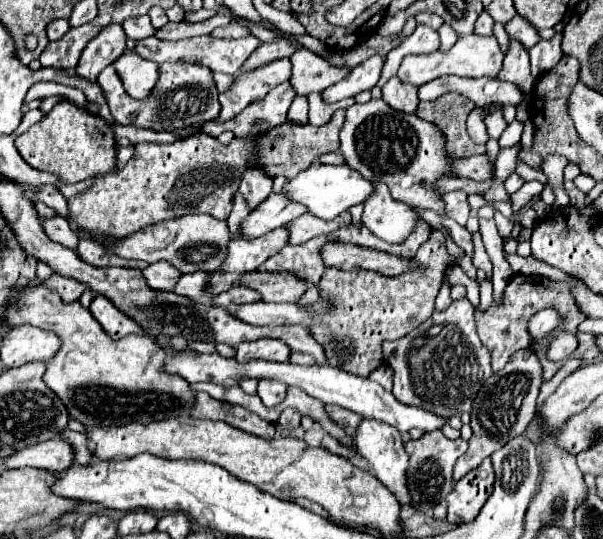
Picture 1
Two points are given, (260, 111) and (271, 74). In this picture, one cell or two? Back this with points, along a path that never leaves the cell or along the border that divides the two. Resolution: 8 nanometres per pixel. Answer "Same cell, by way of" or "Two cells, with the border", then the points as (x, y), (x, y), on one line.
Two cells, with the border (214, 120), (217, 123), (232, 120), (247, 106), (265, 98), (273, 88), (289, 81)

